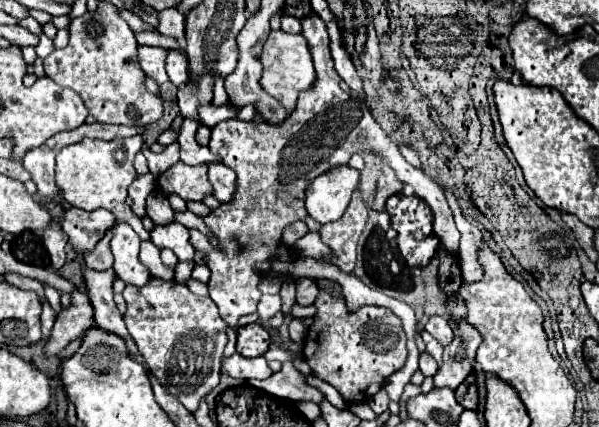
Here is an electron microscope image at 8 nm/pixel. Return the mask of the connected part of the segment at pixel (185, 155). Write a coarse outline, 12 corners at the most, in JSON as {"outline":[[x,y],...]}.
{"outline":[[184,120],[178,144],[186,164],[220,162],[196,142],[198,124]]}

